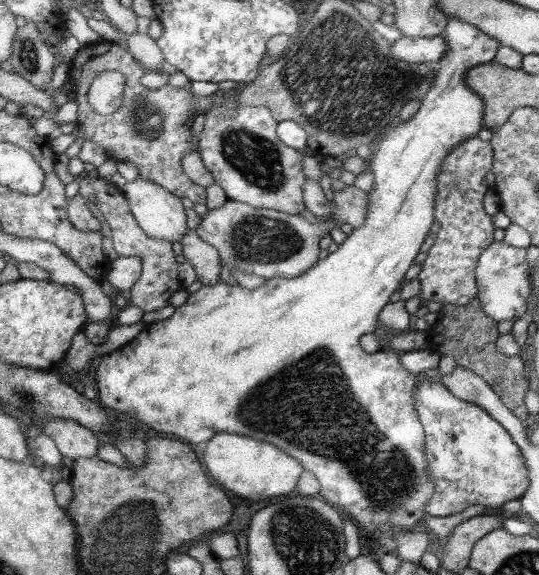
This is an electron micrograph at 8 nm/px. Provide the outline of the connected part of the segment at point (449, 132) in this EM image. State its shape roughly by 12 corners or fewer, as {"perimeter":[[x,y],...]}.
{"perimeter":[[450,16],[362,226],[102,354],[104,407],[276,443],[361,531],[419,529],[418,379],[360,337],[481,129],[502,46]]}

